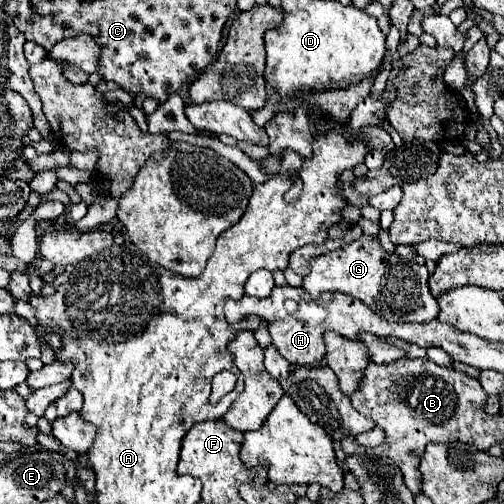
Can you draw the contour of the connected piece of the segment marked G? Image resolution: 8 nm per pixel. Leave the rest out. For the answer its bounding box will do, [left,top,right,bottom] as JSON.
[303,234,439,322]

